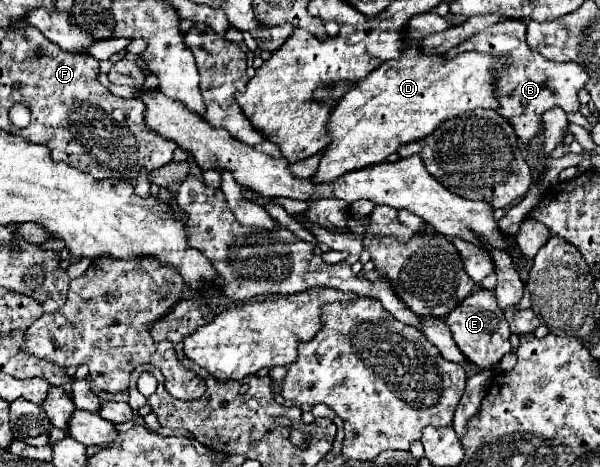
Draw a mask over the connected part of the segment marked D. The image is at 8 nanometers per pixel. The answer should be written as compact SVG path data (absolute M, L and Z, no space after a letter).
M409 48L403 52L399 60L389 60L381 64L377 70L373 70L367 78L359 80L335 106L329 122L329 132L333 136L331 144L321 152L321 164L317 174L311 178L313 182L331 182L347 172L353 172L357 168L373 166L383 162L389 154L393 154L401 144L421 140L429 136L443 120L471 112L475 108L489 108L497 110L497 100L493 98L493 64L503 64L505 58L497 58L491 54L481 52L463 52L455 56L453 60L447 60L445 56L425 56L419 48Z

